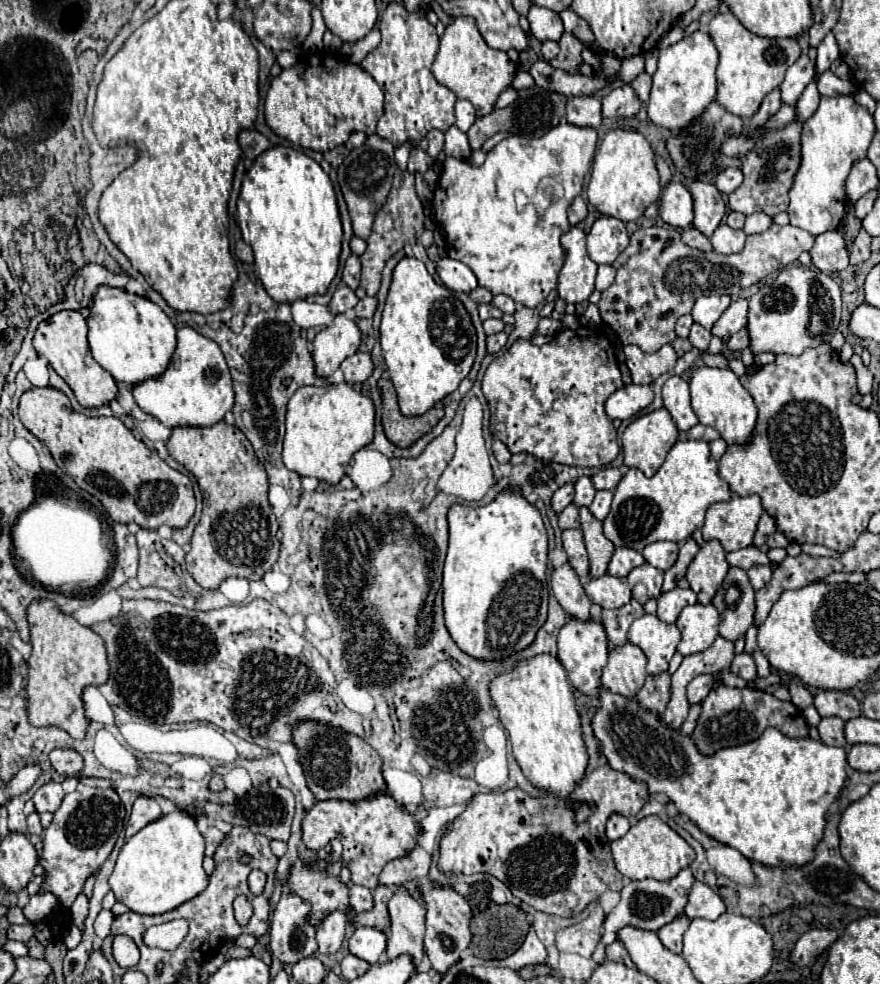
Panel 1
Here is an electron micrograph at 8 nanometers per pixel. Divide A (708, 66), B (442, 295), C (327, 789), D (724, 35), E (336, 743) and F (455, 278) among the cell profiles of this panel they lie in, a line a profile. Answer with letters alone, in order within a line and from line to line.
A
B
C E
D
F

